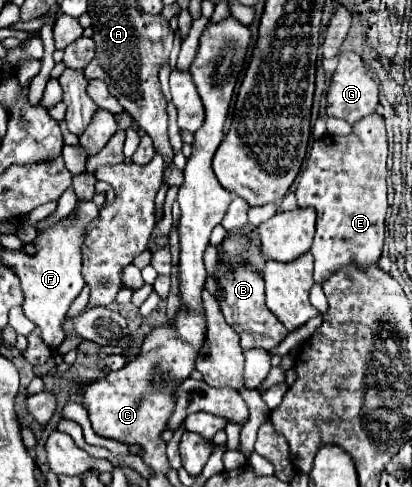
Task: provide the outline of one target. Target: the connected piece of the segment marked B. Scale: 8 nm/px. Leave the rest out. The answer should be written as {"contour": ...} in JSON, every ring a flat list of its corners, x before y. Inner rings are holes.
{"contour":[[223,242,217,246,217,276,207,276,205,288,217,298,225,320,233,326,241,336,241,348,277,348,287,336,287,328,279,322,279,318,265,306,265,280,259,272,251,268,251,264,239,264,239,268,227,268,227,256,223,256],[217,290,223,294,219,296]]}

